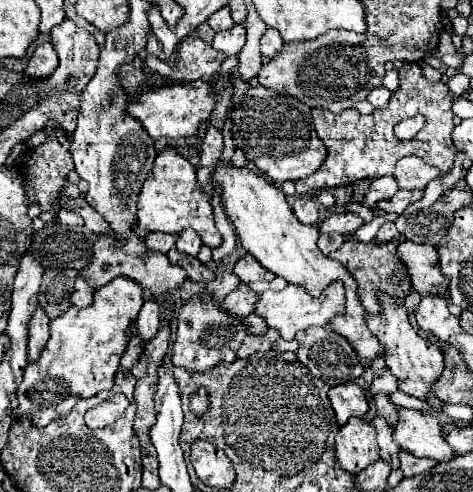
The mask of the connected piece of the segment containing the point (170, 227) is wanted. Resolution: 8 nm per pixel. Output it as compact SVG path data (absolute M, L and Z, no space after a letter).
M165 146L165 150L161 150L155 158L155 166L139 192L137 224L147 232L171 232L171 234L179 234L185 228L193 228L201 236L203 244L211 248L217 248L221 244L221 234L215 228L209 196L197 182L195 166L191 166L189 160L183 158L175 146Z

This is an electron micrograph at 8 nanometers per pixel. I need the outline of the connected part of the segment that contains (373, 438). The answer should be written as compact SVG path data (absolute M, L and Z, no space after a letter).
M351 418L335 434L335 454L343 470L359 474L363 468L379 460L377 430L363 418Z

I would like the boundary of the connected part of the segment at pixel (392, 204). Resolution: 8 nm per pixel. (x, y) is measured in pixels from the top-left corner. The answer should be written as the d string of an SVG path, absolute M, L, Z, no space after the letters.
M399 190L393 198L377 202L375 208L381 210L381 212L397 212L397 214L401 214L411 202L417 202L421 196L423 196L423 190Z

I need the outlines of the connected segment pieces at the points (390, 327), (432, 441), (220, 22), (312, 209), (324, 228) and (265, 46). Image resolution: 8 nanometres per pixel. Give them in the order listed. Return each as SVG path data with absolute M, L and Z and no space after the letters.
M377 292L377 300L381 306L381 314L367 314L367 326L383 346L385 364L389 372L399 380L399 390L403 390L409 396L417 396L425 400L427 392L431 390L431 384L437 380L437 376L441 376L443 354L433 342L421 338L413 330L407 318L407 310L399 298L389 296L385 292Z
M399 408L399 420L393 428L393 438L401 450L419 458L431 458L437 462L455 458L453 448L443 436L439 420L427 412Z
M223 6L221 10L217 10L207 22L209 22L209 26L213 28L213 32L229 30L231 26L235 26L235 22L233 22L233 18L231 18L231 10L229 10L229 6Z
M299 196L293 204L293 212L303 224L317 224L317 220L319 220L319 208L317 208L315 200L309 196Z
M347 212L347 214L331 214L321 224L317 224L317 228L321 234L331 234L331 232L349 234L349 232L357 230L361 224L363 224L363 220L359 216Z
M267 28L265 34L261 36L261 54L265 58L273 58L273 54L277 54L277 50L281 50L281 46L283 46L283 40L281 40L279 32L273 28Z

